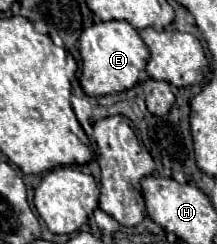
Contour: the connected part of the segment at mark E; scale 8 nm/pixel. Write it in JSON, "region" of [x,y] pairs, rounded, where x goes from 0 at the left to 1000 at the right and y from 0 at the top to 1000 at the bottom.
{"region":[[[452,90],[396,115],[359,164],[378,230],[369,344],[406,393],[488,393],[599,369],[636,336],[636,303],[673,279],[691,213],[636,131],[590,90]]]}

